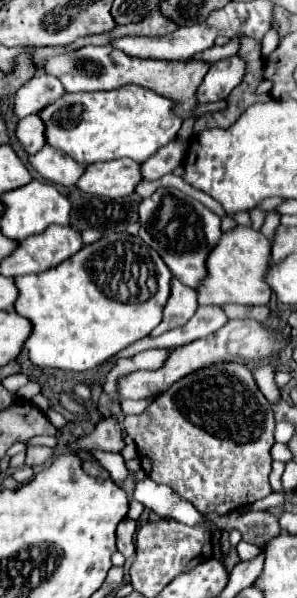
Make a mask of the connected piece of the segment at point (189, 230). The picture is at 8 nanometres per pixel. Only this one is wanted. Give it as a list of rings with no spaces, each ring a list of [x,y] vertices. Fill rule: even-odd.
[[[157,188],[149,198],[139,202],[139,236],[141,240],[161,254],[175,278],[183,284],[197,288],[205,276],[205,258],[221,238],[221,218],[205,208],[199,200],[187,196],[177,188]]]

